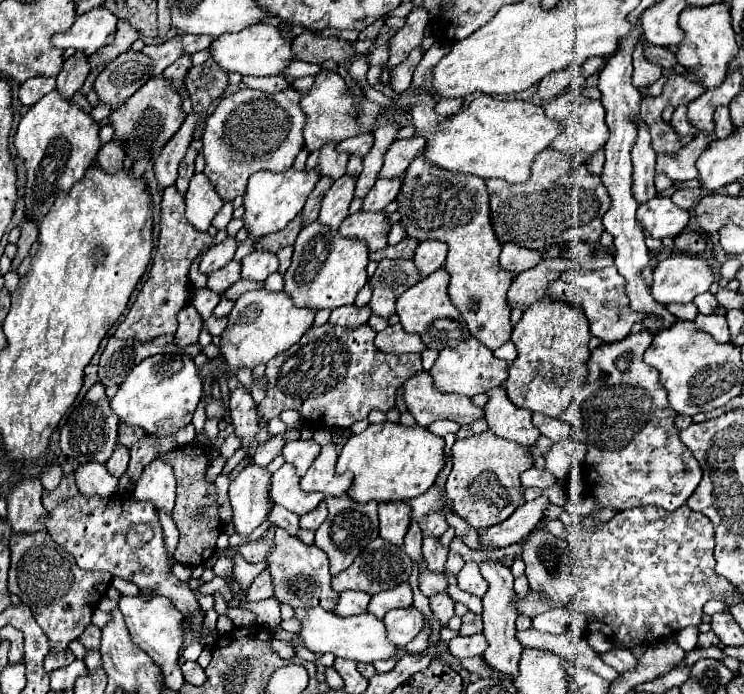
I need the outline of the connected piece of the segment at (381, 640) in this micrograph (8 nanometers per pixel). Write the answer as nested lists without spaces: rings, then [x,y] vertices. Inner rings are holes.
[[[320,607],[314,609],[296,609],[296,619],[300,621],[298,637],[306,649],[310,649],[316,655],[332,653],[342,659],[372,663],[376,659],[390,659],[396,653],[396,647],[386,639],[384,623],[370,613],[352,615],[352,617],[338,617],[330,611],[324,611]]]

